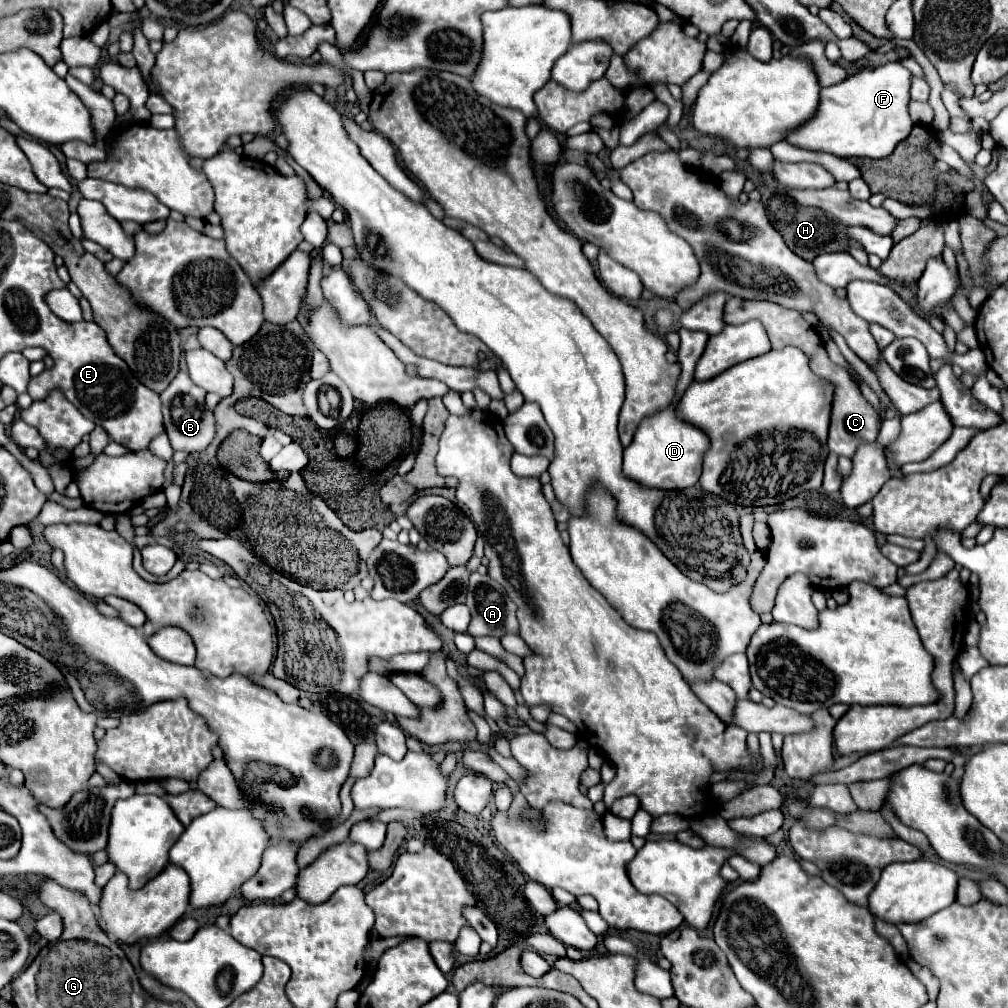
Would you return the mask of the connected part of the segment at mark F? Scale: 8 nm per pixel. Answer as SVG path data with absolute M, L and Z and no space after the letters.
M886 63L876 69L862 69L832 87L824 87L816 115L790 133L786 141L836 157L888 157L912 131L908 113L910 81L912 73L902 63Z

